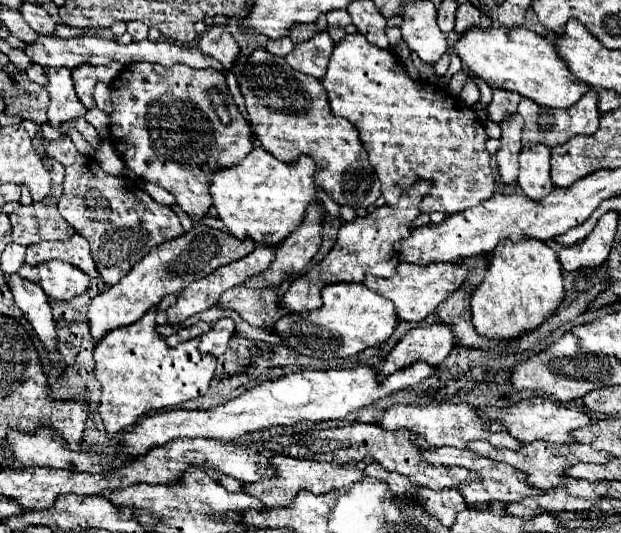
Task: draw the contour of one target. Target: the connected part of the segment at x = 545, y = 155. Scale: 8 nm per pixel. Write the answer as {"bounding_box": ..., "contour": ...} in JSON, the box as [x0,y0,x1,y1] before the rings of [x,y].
{"bounding_box":[517,144,553,200],"contour":[[[545,144],[521,150],[517,184],[527,198],[539,200],[551,194],[553,184],[549,178],[549,168],[551,168],[549,160],[551,160],[551,150]]]}

